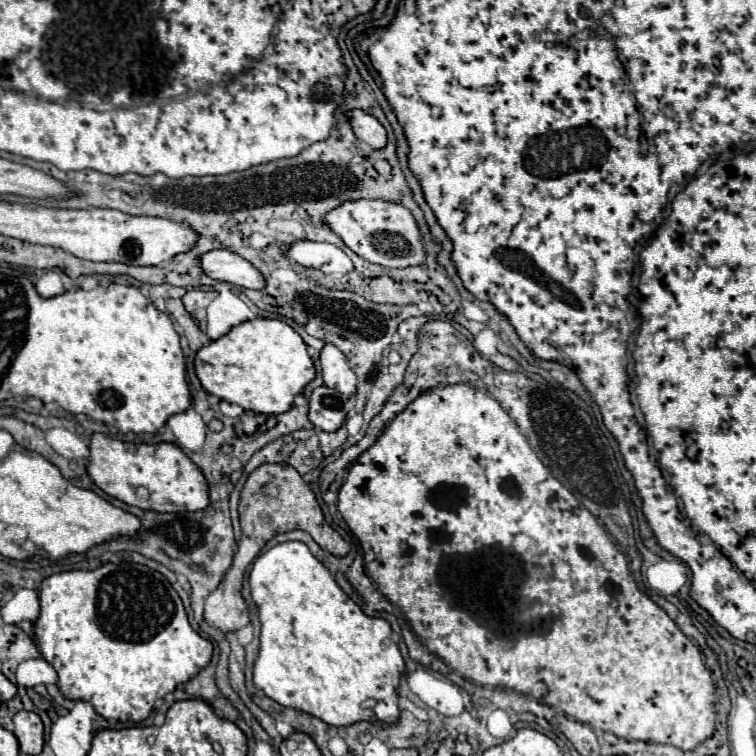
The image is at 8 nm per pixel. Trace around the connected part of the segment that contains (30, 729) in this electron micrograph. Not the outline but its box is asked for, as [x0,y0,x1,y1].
[14,711,44,755]

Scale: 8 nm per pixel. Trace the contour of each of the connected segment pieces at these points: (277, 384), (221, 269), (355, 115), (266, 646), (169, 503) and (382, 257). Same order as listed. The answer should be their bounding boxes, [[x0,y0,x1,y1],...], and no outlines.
[[196,319,316,415],[202,249,266,291],[350,109,388,149],[248,541,404,727],[88,433,208,511],[326,199,426,267]]

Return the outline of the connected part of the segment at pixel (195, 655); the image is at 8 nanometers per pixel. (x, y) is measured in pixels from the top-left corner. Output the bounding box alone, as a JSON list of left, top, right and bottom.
[34,563,212,723]

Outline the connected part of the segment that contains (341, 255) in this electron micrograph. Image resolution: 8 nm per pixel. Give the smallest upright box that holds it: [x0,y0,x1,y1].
[286,239,354,273]

